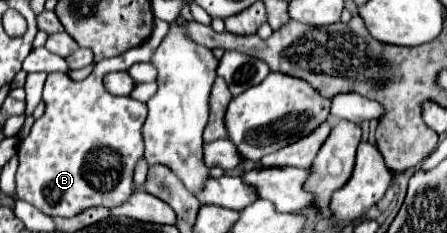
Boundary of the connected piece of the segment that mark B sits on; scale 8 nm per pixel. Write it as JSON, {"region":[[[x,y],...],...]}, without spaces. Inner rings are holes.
{"region":[[[156,19],[156,29],[148,41],[120,57],[98,62],[82,81],[74,81],[64,73],[48,75],[42,93],[44,115],[18,147],[16,195],[22,201],[32,203],[46,215],[60,217],[74,217],[96,205],[114,209],[126,203],[132,195],[134,167],[144,153],[142,123],[146,119],[146,103],[128,95],[110,95],[102,81],[106,73],[127,71],[136,62],[149,62],[164,33],[168,33],[168,23]]]}

